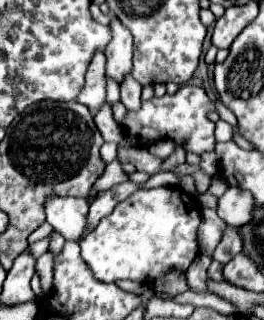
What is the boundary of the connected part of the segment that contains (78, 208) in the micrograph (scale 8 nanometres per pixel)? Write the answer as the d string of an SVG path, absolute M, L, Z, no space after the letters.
M48 198L46 200L46 216L48 224L56 232L60 232L66 240L80 240L88 228L86 222L88 202L84 198Z

